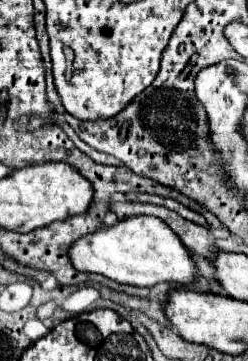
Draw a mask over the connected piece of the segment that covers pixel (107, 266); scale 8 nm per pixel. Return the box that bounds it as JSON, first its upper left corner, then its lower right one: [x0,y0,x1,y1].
[69,215,195,287]

